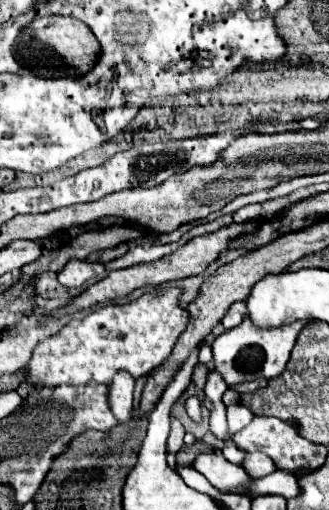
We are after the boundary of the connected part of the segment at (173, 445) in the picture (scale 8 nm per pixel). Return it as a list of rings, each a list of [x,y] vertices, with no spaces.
[[[172,417],[172,431],[170,431],[170,437],[168,437],[168,465],[172,469],[176,469],[174,457],[182,449],[182,445],[184,445],[184,427],[176,417]]]

